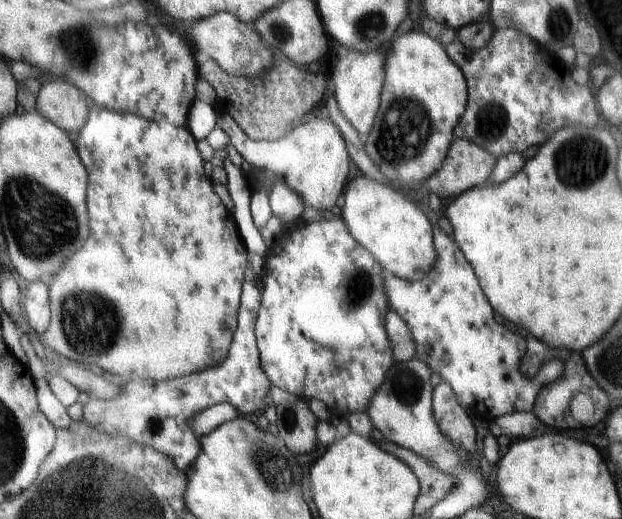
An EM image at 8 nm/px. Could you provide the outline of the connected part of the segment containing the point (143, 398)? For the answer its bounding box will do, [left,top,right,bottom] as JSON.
[85,283,271,473]

